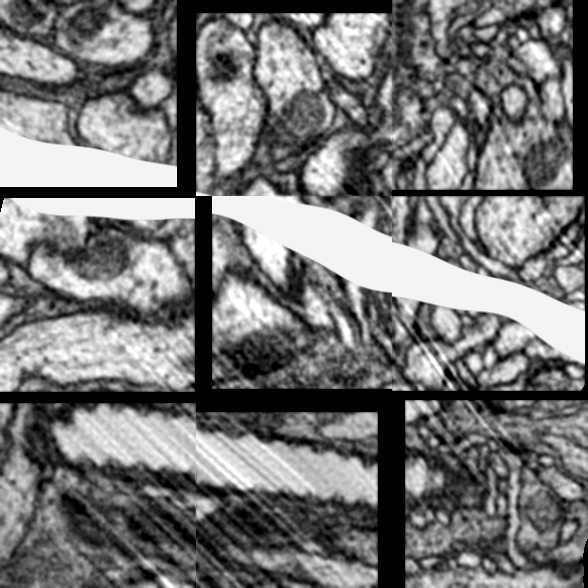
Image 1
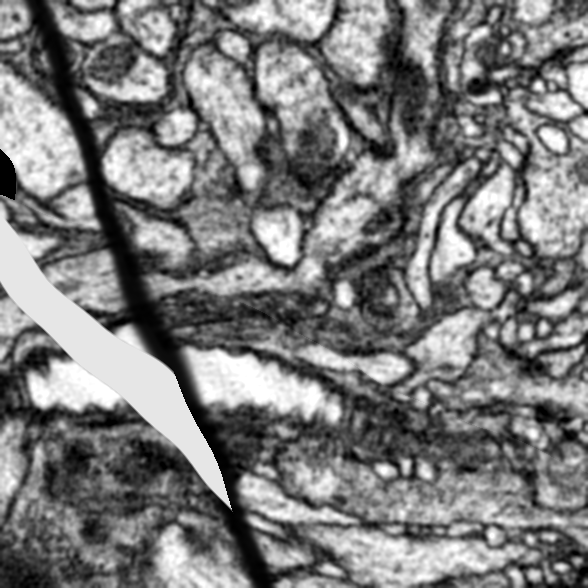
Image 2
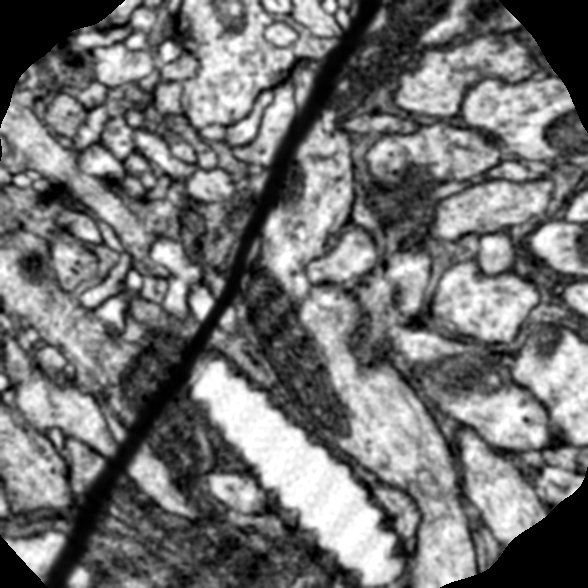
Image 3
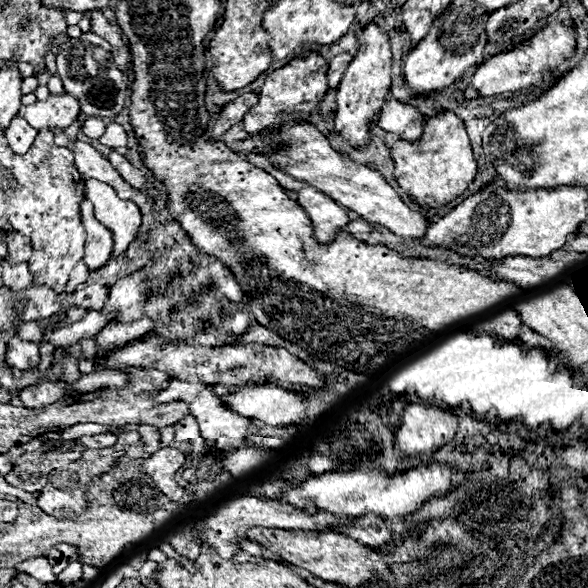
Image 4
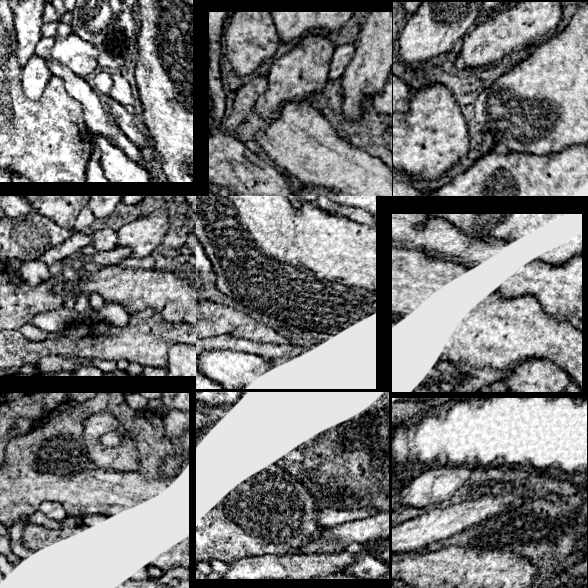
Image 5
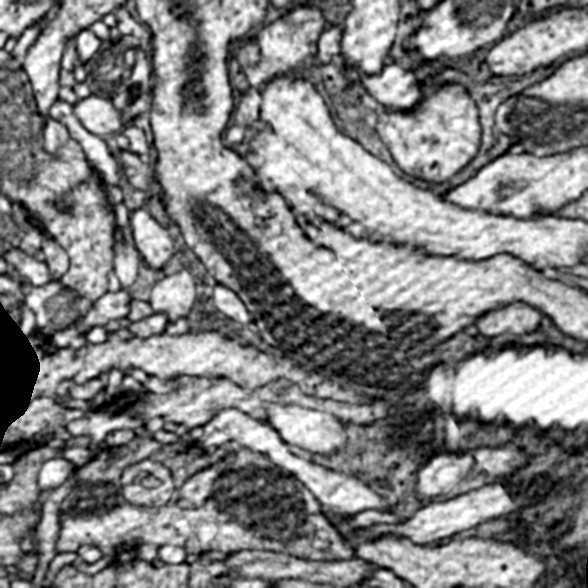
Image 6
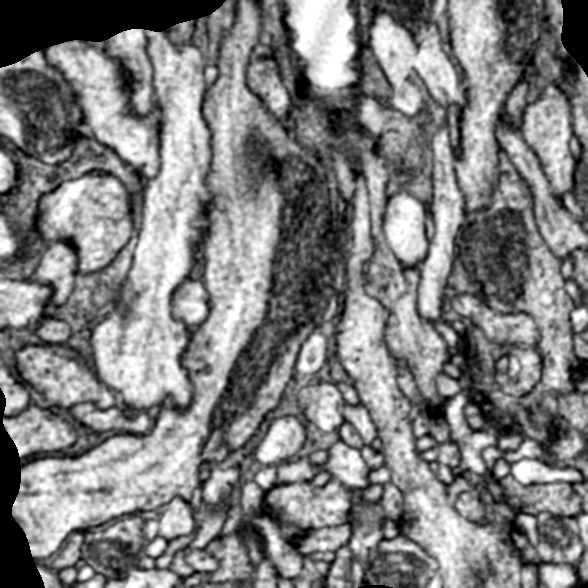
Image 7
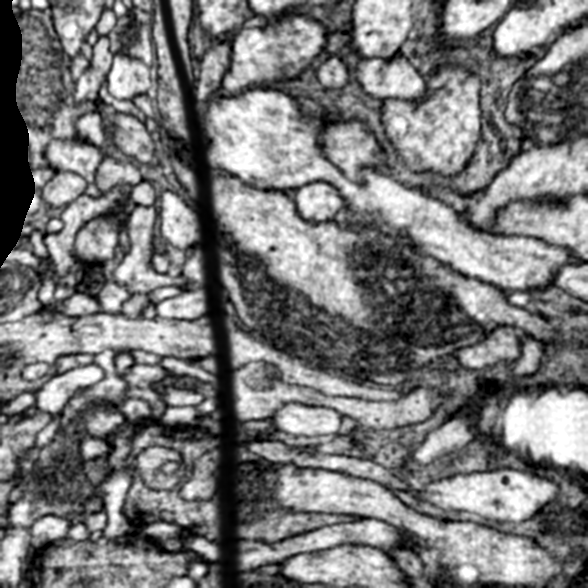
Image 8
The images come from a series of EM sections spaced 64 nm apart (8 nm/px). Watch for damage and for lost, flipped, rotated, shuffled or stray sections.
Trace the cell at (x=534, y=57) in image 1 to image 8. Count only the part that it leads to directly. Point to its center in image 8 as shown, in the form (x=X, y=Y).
(x=128, y=76)

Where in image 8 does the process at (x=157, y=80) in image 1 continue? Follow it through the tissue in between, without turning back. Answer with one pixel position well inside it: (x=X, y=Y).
(x=388, y=78)

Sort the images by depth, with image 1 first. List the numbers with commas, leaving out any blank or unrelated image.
1, 2, 3, 4, 5, 6, 7, 8

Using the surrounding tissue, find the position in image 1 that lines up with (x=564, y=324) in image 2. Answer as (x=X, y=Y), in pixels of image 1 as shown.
(x=503, y=362)

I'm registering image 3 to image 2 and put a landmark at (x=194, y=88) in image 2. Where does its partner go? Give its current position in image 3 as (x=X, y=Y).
(x=511, y=222)

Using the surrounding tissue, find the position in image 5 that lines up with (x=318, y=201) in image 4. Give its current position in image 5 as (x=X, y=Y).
(x=320, y=195)

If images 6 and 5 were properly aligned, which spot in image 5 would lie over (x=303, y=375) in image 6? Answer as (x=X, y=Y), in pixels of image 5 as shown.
(x=249, y=321)

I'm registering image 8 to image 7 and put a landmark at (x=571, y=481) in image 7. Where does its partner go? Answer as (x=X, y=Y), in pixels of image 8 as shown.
(x=19, y=481)

